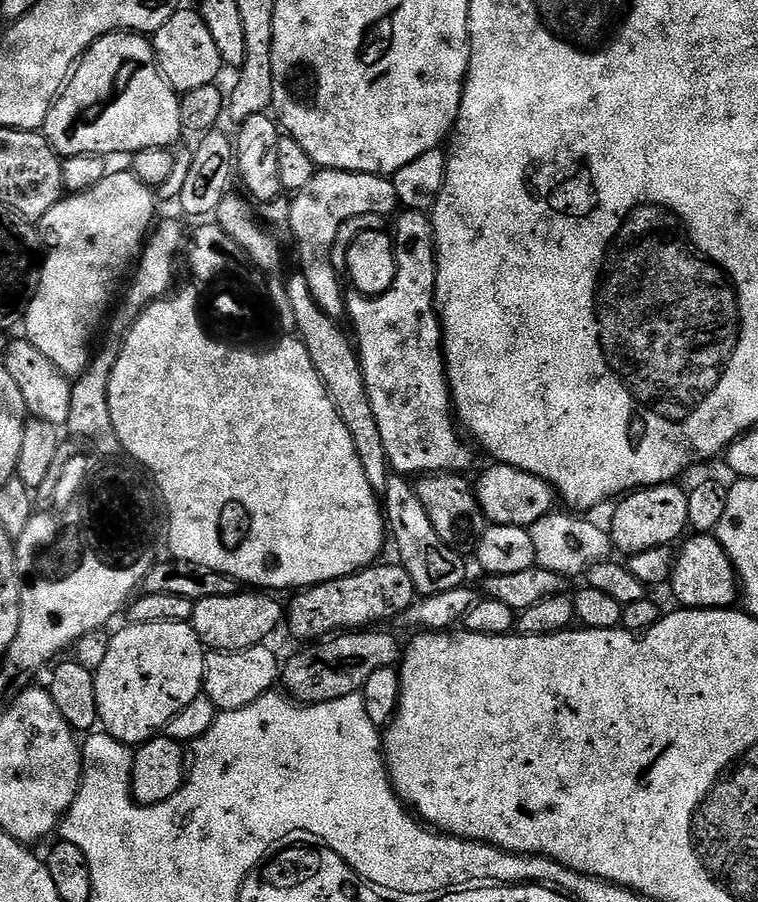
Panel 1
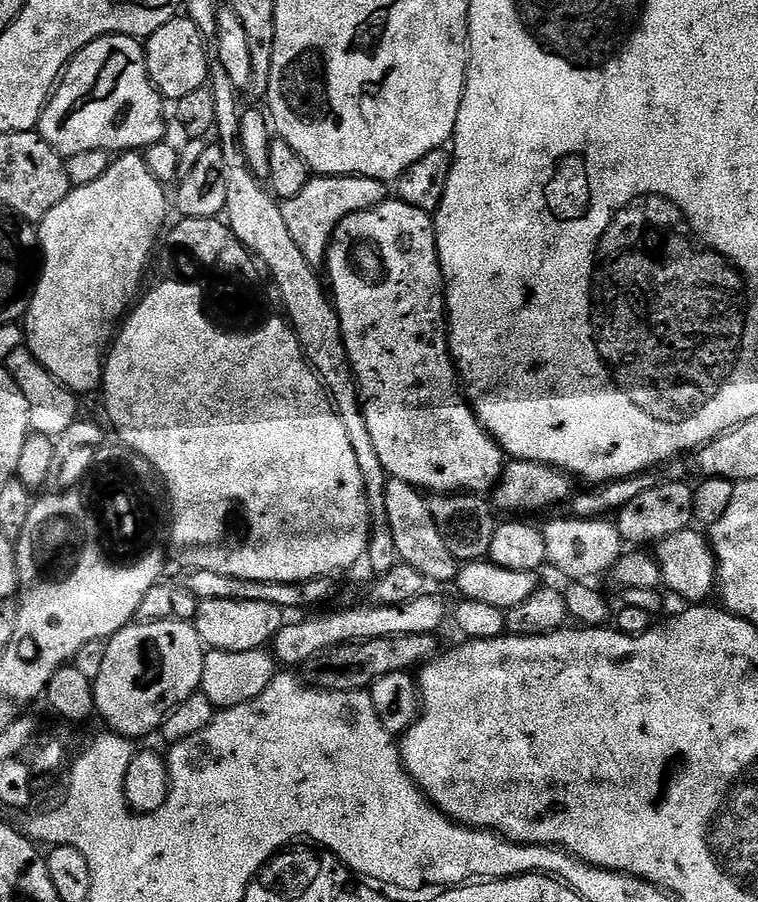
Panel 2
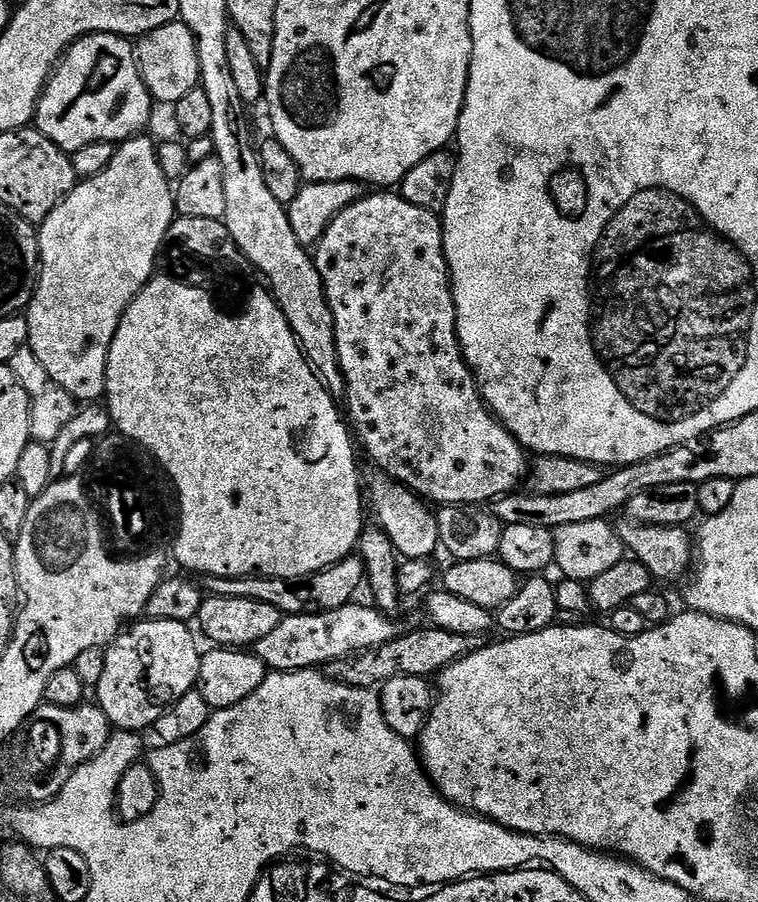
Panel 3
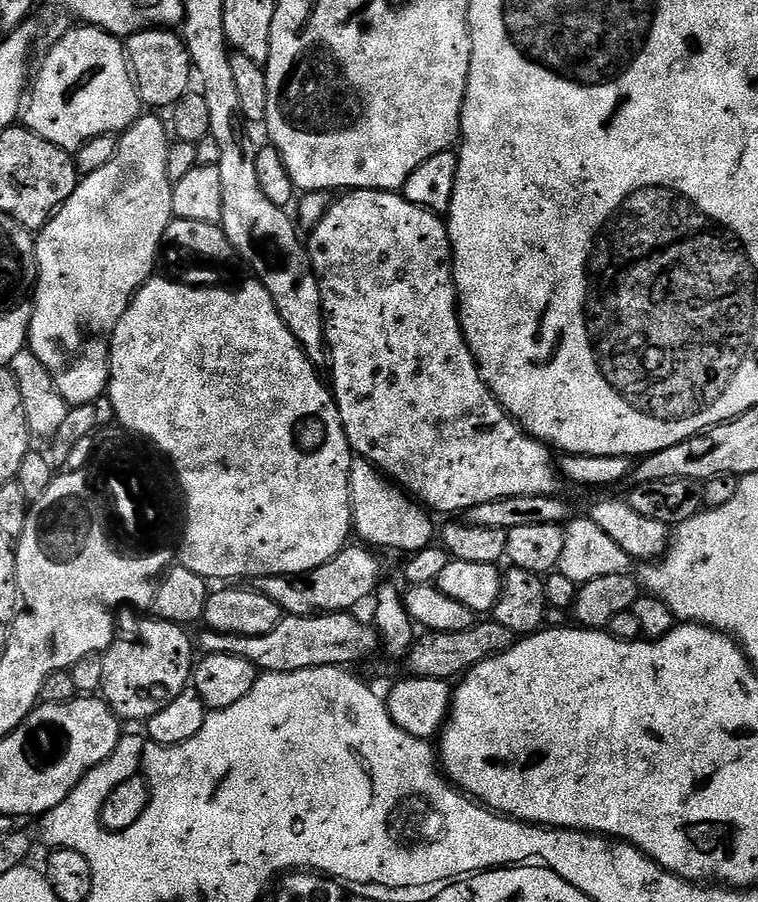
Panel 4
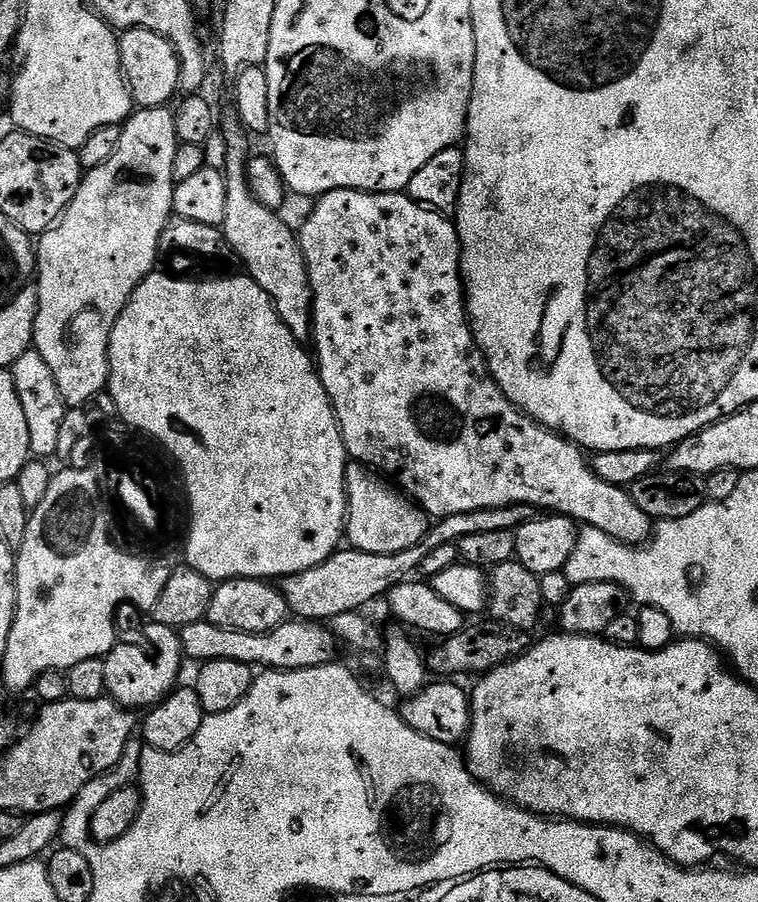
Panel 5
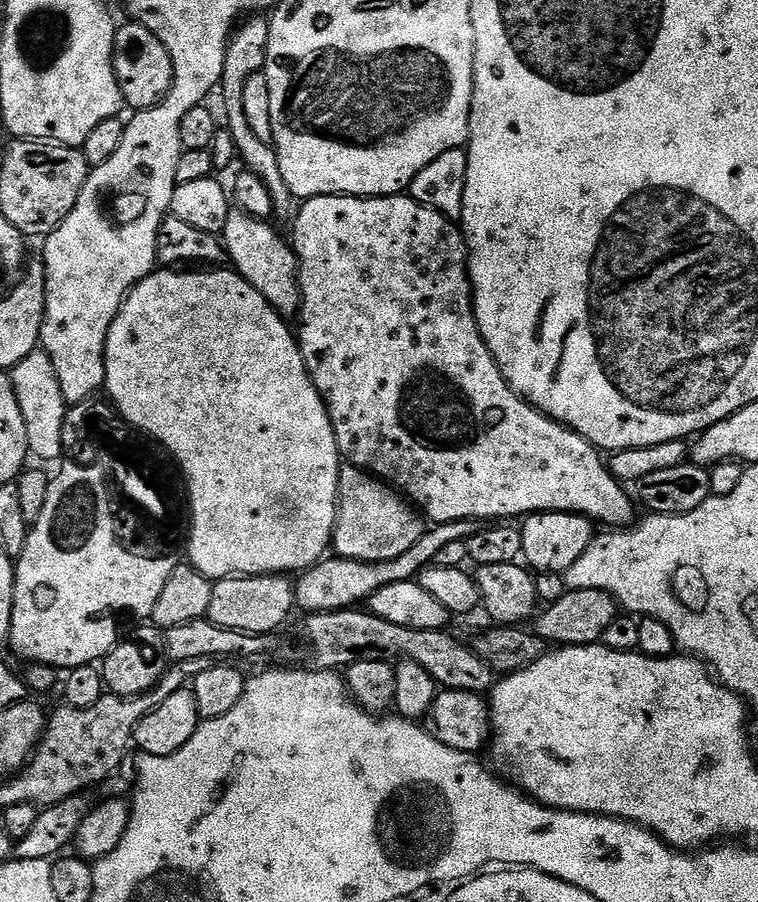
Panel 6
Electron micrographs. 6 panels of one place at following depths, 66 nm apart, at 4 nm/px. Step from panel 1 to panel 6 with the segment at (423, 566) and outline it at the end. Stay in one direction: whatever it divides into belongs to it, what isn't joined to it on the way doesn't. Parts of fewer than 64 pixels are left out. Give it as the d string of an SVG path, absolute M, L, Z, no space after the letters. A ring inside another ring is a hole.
M345 463L341 467L336 498L336 525L331 542L335 555L362 562L398 558L398 554L410 550L410 546L414 546L414 542L418 542L425 531L426 524L421 513L397 489L352 464Z

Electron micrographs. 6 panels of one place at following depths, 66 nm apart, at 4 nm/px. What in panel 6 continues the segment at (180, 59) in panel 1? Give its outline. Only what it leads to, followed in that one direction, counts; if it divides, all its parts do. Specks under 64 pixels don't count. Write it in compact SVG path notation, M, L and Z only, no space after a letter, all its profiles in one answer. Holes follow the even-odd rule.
M135 22L127 23L121 23L117 27L114 38L112 65L116 81L127 107L132 107L132 110L153 108L163 100L172 85L172 59L166 46L162 46L162 42L158 42L158 38L154 38L146 26Z

